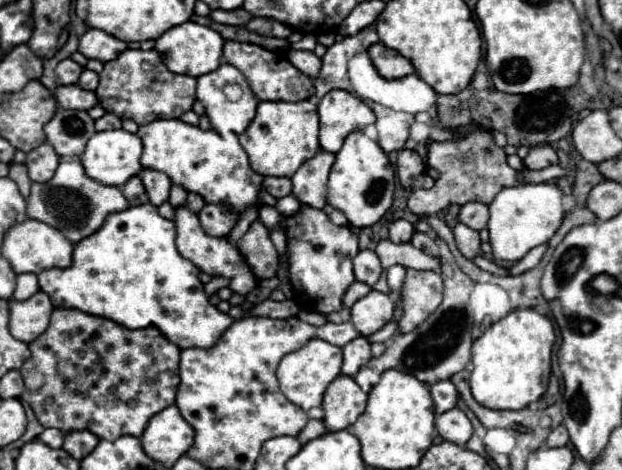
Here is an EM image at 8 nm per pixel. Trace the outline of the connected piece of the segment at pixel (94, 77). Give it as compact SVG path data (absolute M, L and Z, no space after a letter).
M85 69L83 73L81 73L81 79L79 79L79 83L77 83L81 89L87 89L87 91L95 91L97 89L97 85L99 85L99 75L95 73L95 71L89 71L89 69Z

